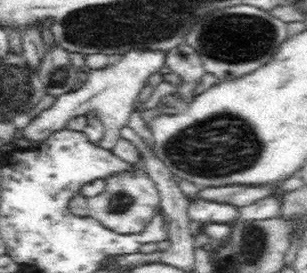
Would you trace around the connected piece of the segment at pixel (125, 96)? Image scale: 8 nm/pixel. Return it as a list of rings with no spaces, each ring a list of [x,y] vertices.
[[[131,50],[112,59],[105,69],[89,71],[87,81],[83,86],[78,90],[56,96],[56,102],[50,108],[31,119],[31,122],[24,129],[17,131],[17,140],[26,138],[40,143],[53,132],[65,129],[69,119],[78,115],[95,114],[105,128],[103,139],[99,141],[98,146],[112,151],[115,141],[120,137],[120,129],[127,125],[129,117],[133,113],[133,105],[138,100],[141,89],[146,86],[151,75],[158,73],[161,67],[167,65],[167,54],[168,50]]]

